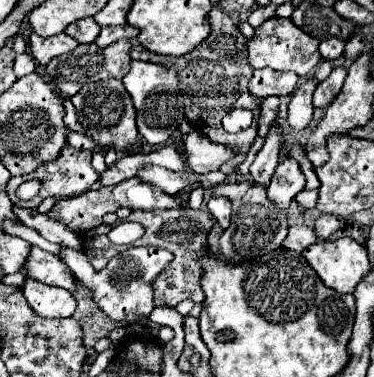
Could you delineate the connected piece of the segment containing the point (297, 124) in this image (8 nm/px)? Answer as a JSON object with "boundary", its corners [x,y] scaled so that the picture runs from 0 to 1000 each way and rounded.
{"boundary":[[[818,210],[781,252],[781,268],[770,279],[770,332],[786,347],[807,347],[834,326],[840,310],[840,279],[834,279],[834,247],[845,236],[845,220]]]}

